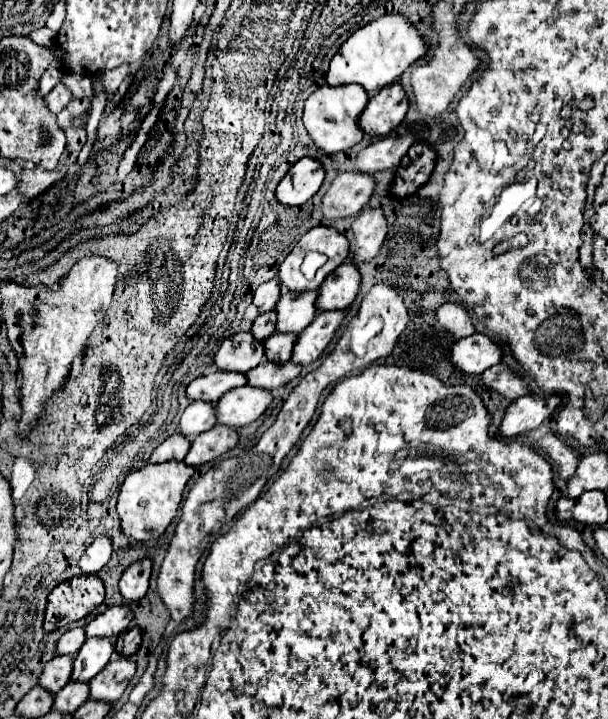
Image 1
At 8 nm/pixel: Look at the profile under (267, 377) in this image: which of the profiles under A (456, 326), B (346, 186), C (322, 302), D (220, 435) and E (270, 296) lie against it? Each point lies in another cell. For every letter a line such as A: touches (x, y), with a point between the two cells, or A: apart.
A: apart
B: apart
C: apart
D: apart
E: apart

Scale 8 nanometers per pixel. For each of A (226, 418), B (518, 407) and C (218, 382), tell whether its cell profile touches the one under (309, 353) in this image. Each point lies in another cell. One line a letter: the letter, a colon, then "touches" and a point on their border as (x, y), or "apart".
A: apart
B: apart
C: apart

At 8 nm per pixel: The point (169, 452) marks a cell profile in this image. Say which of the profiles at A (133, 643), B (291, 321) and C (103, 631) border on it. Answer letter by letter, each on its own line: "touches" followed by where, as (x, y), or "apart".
A: apart
B: apart
C: apart

